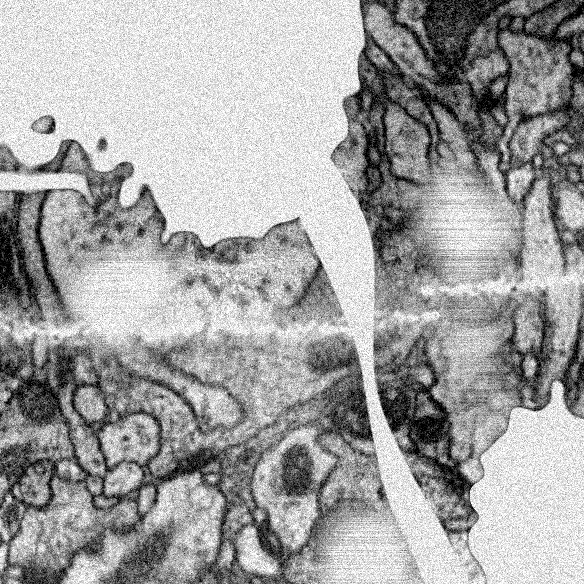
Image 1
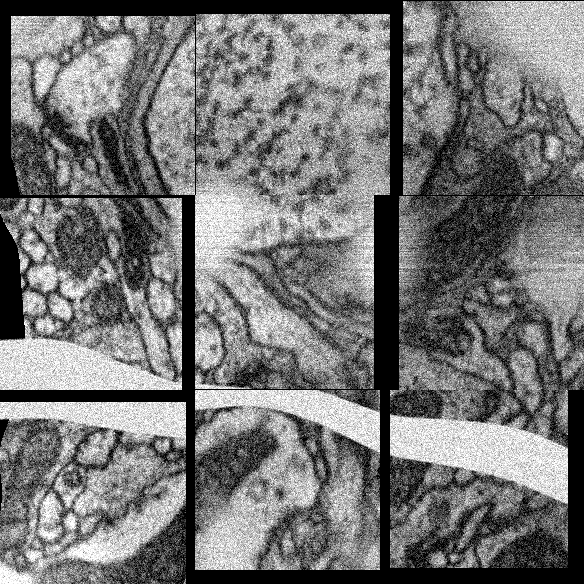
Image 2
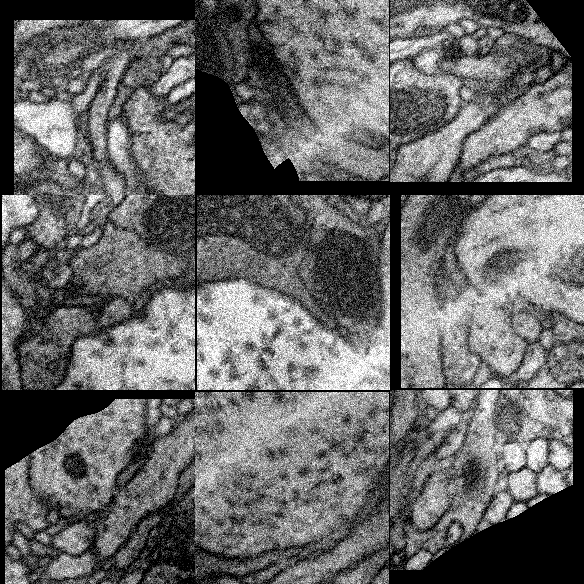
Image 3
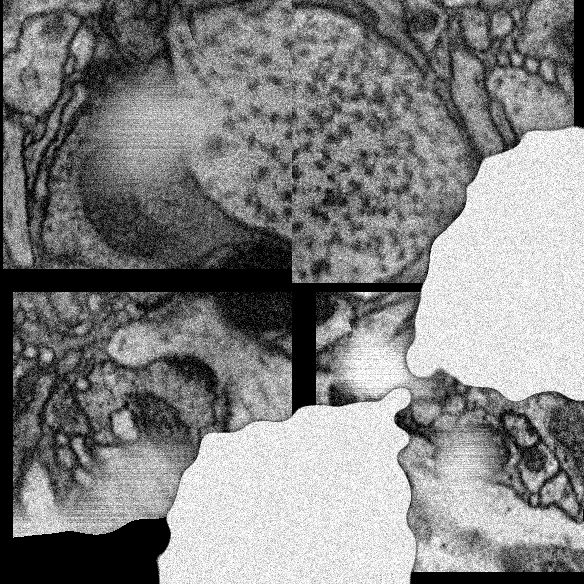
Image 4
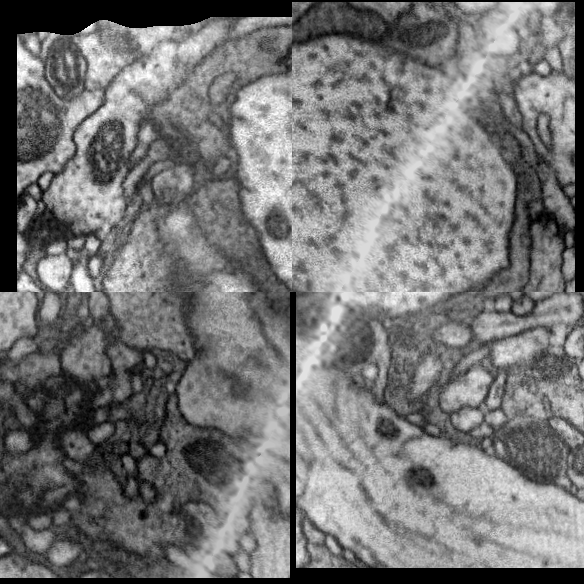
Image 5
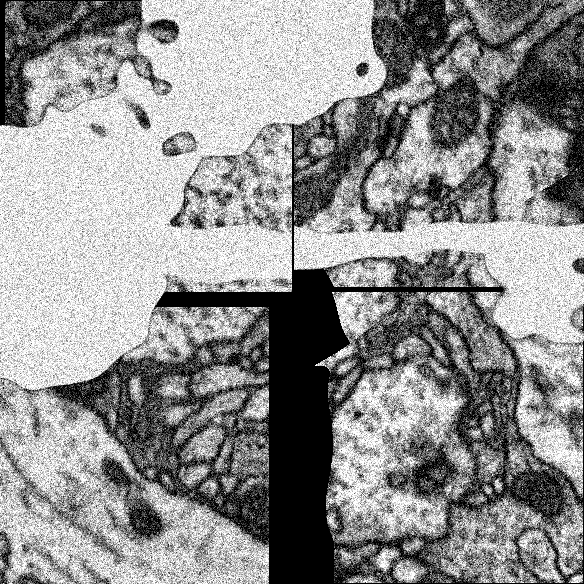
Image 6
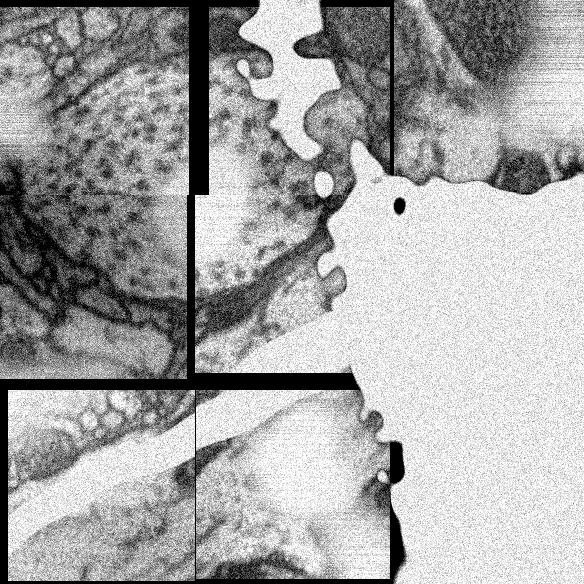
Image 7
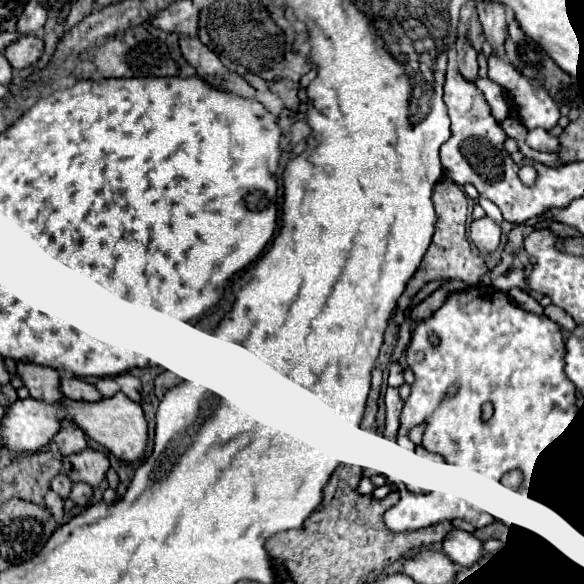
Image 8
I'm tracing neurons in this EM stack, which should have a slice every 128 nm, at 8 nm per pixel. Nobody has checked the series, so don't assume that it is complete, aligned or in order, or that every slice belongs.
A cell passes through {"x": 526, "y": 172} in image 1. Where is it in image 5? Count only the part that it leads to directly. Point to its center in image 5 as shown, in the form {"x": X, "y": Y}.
{"x": 53, "y": 273}

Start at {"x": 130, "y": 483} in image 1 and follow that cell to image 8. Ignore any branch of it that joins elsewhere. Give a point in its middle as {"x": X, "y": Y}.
{"x": 90, "y": 468}

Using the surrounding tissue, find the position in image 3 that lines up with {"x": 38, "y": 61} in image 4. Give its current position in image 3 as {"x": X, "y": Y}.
{"x": 39, "y": 229}

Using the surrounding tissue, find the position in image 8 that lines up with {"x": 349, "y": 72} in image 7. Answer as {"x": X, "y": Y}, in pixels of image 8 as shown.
{"x": 252, "y": 78}

